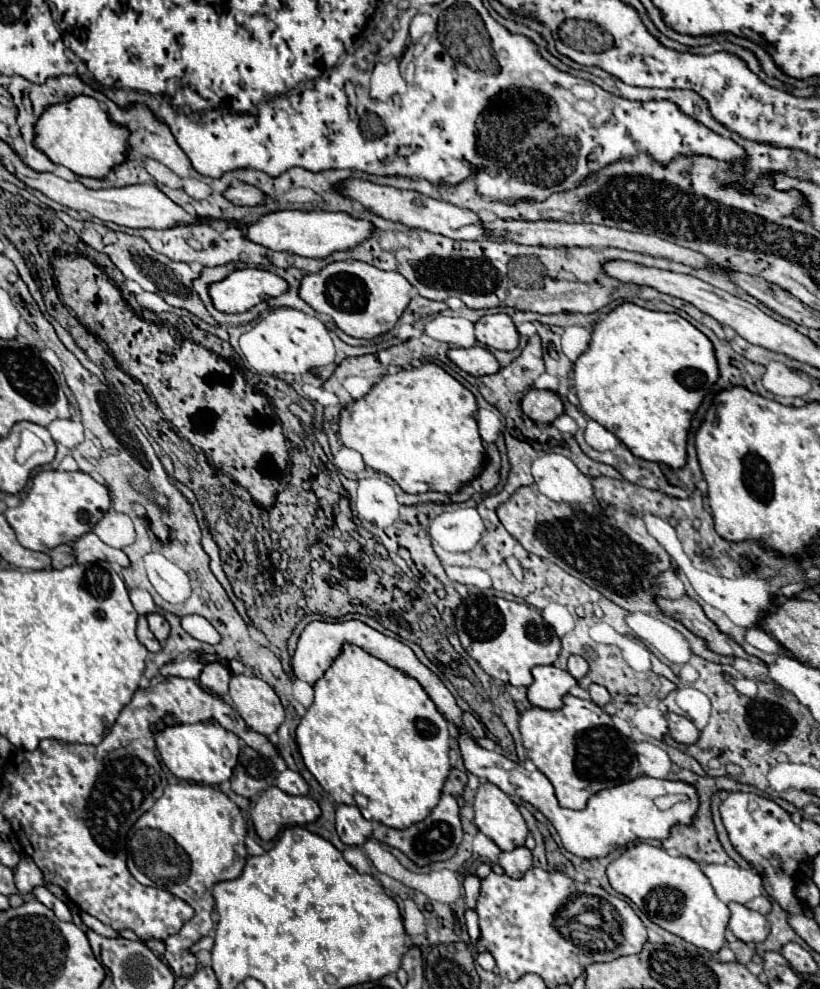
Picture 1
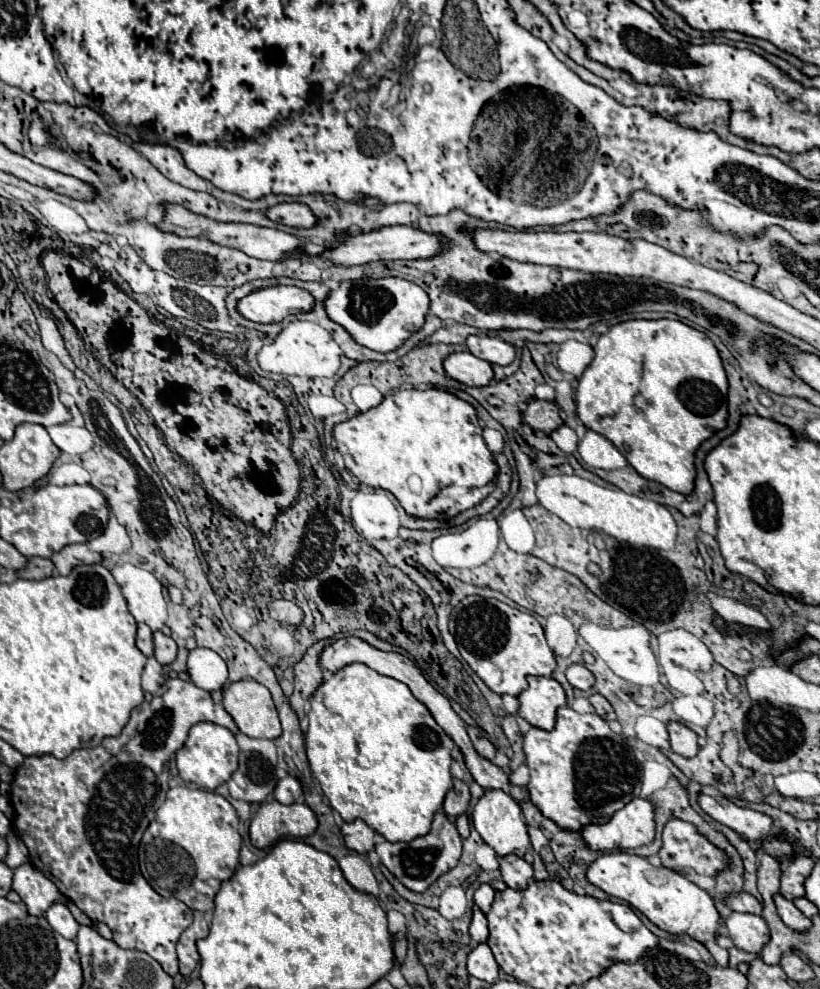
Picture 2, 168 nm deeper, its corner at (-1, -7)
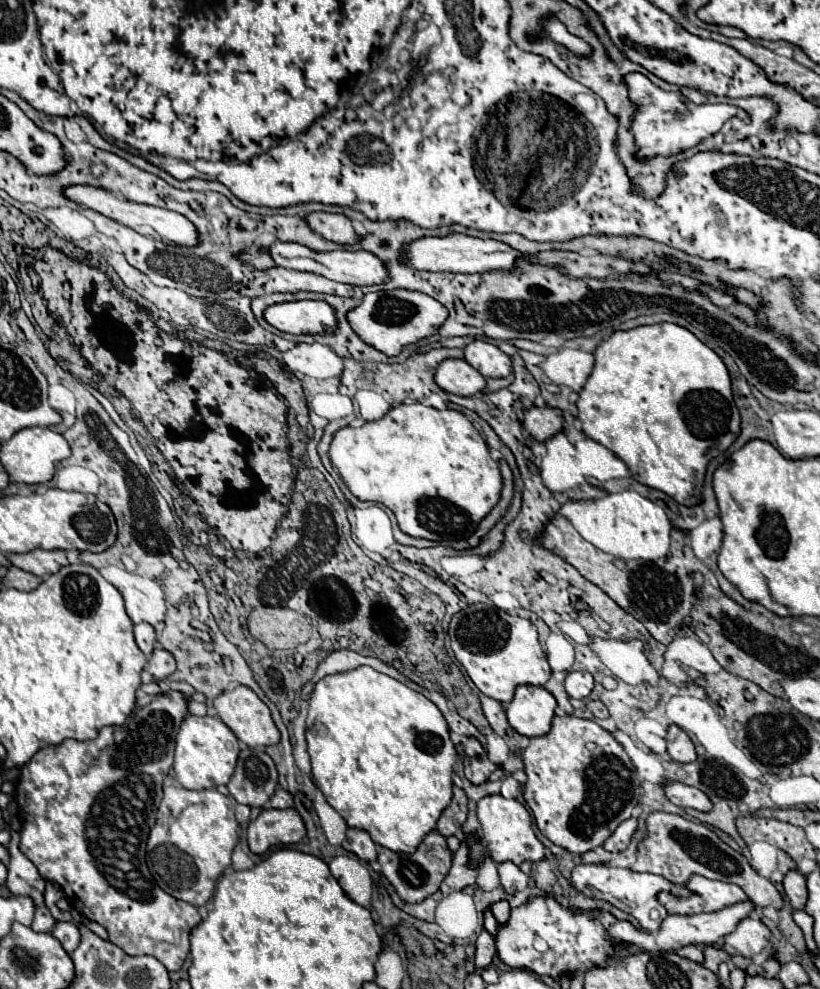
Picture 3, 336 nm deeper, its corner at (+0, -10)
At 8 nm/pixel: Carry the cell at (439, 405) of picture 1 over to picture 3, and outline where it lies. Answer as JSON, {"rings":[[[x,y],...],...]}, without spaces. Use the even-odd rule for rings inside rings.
{"rings":[[[421,403],[395,405],[385,417],[359,429],[339,429],[331,441],[329,459],[359,501],[385,505],[395,513],[403,533],[437,543],[471,537],[483,517],[497,505],[503,487],[499,465],[491,459],[489,447],[473,423],[459,411],[439,411]]]}

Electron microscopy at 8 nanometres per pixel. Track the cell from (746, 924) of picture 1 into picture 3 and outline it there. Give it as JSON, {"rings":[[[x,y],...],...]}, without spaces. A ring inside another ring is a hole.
{"rings":[[[747,917],[743,919],[737,929],[729,935],[723,937],[723,941],[727,945],[731,945],[733,949],[737,949],[737,953],[741,953],[743,957],[751,959],[753,955],[761,953],[769,941],[771,941],[771,931],[767,929],[767,925],[755,917]]]}

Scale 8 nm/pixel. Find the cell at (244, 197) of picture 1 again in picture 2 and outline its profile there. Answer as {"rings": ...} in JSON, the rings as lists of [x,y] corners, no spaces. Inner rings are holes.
{"rings":[[[276,204],[266,208],[266,216],[274,222],[288,226],[298,226],[298,228],[314,226],[314,214],[304,204]]]}

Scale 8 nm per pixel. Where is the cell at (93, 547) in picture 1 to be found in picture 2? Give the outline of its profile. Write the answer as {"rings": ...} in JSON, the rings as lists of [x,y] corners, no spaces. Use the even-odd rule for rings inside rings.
{"rings":[[[68,544],[52,556],[56,572],[66,576],[72,568],[80,564],[102,564],[102,554],[88,548],[88,544]]]}

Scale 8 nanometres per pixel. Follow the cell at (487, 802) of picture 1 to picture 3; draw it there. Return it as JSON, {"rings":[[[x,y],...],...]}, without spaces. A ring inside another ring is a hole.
{"rings":[[[503,795],[483,797],[477,803],[477,817],[483,825],[483,837],[487,841],[491,859],[495,863],[503,863],[503,861],[511,861],[515,865],[521,865],[523,861],[539,863],[547,857],[545,845],[533,833],[533,823],[531,823],[529,811],[517,799],[505,799]]]}

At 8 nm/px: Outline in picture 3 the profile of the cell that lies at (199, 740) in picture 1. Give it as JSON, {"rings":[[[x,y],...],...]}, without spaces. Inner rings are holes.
{"rings":[[[185,715],[175,737],[175,763],[173,771],[177,781],[187,789],[213,789],[227,785],[237,763],[239,741],[235,733],[217,717]]]}

